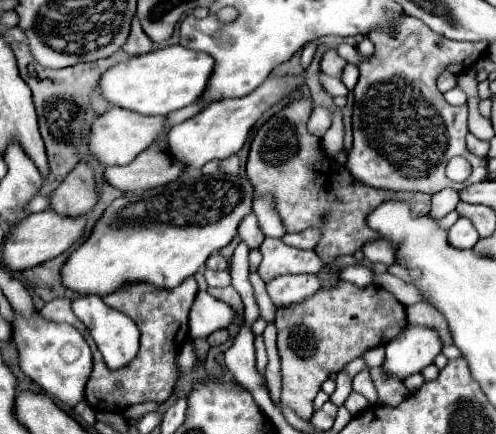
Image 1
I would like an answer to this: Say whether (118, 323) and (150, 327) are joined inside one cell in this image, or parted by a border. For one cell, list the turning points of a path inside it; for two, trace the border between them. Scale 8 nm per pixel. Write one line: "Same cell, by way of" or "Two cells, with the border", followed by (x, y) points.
Two cells, with the border (129, 365), (139, 353), (139, 327), (130, 316), (105, 304), (102, 297)

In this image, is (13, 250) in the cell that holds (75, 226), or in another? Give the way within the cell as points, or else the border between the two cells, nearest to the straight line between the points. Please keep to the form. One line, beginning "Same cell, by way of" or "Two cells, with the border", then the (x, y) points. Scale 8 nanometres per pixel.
Same cell, by way of (45, 245)

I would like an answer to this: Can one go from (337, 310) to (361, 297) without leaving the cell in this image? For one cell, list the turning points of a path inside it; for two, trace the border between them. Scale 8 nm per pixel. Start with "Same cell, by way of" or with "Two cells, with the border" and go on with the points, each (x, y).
Same cell, by way of (350, 306)

